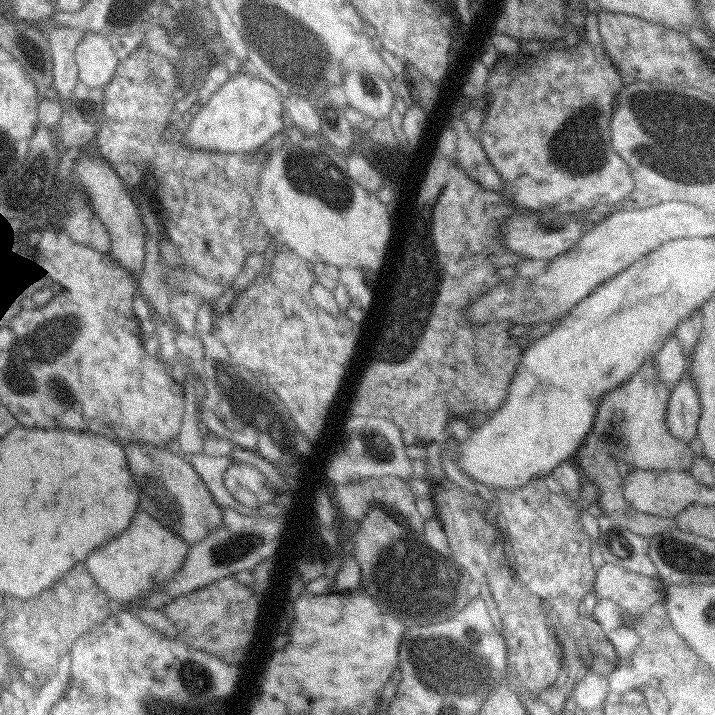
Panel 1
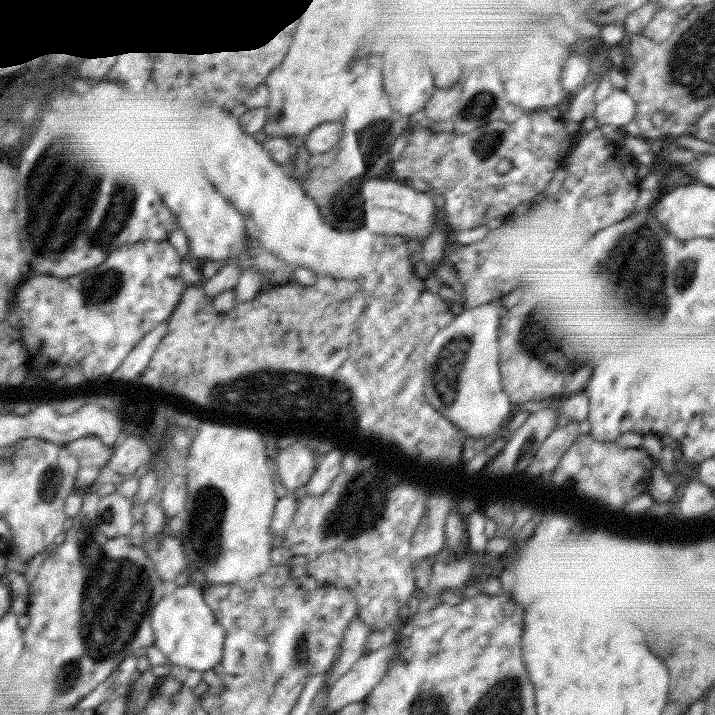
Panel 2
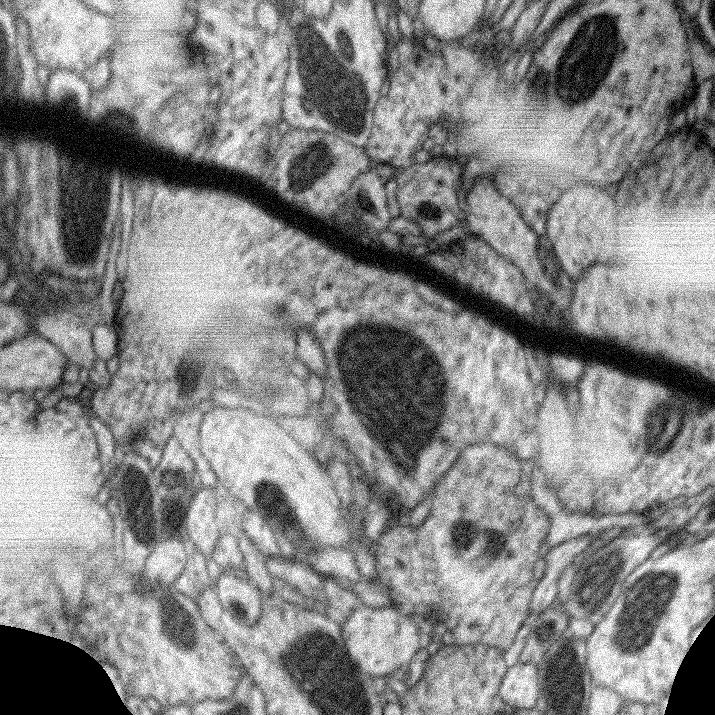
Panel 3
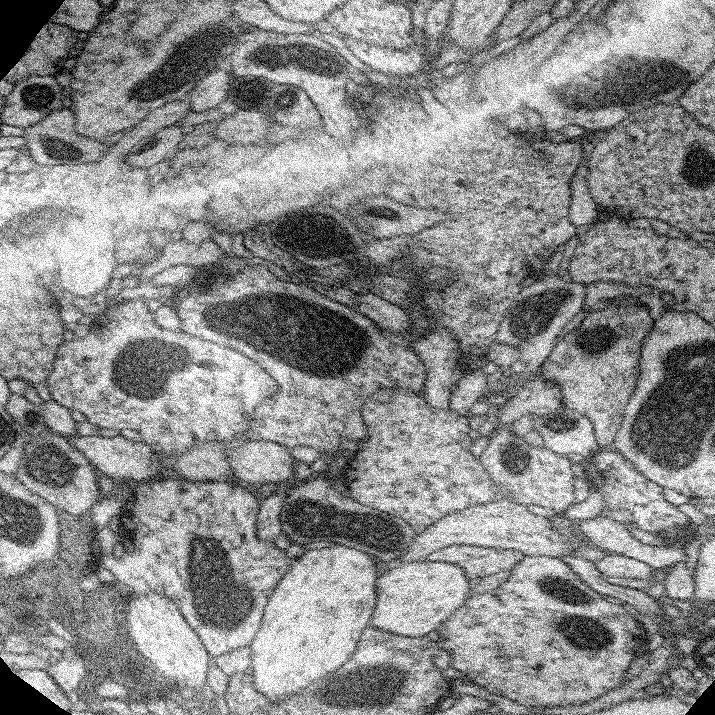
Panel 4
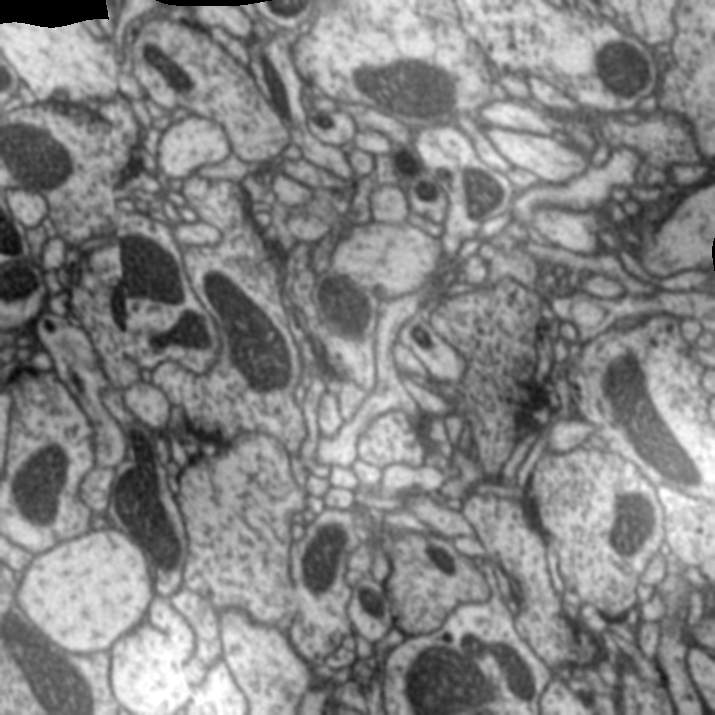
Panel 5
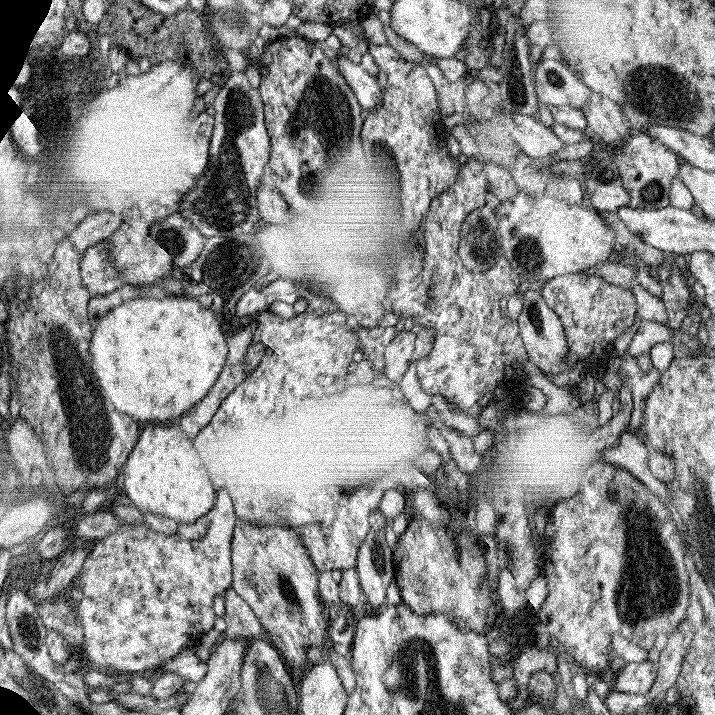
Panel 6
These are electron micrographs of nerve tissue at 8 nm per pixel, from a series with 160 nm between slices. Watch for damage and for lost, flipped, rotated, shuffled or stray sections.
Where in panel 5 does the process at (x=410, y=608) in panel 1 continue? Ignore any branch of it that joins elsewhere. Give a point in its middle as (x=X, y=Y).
(x=429, y=578)

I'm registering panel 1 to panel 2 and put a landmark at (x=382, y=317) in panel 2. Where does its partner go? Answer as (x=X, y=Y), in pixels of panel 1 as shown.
(x=429, y=388)

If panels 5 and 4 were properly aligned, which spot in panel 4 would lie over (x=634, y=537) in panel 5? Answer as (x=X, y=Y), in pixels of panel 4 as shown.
(x=713, y=146)

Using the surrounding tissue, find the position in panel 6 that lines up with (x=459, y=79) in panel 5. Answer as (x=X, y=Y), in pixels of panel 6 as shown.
(x=678, y=93)

